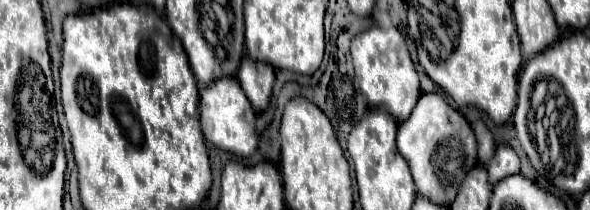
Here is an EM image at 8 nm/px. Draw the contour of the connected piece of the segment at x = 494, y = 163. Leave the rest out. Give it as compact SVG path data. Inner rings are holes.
M499 145L495 149L493 159L487 165L487 175L489 175L489 183L495 185L497 181L501 181L503 177L509 175L517 175L519 173L519 157L517 153L509 147L509 145Z

